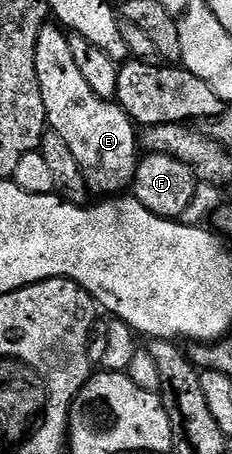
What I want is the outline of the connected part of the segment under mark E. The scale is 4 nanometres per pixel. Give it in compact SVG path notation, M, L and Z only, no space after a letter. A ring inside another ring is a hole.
M48 23L40 31L40 39L36 39L36 75L46 108L46 124L68 143L91 194L125 194L134 184L140 160L139 130L117 103L100 99L100 95L88 87L72 60L69 36L57 24Z

